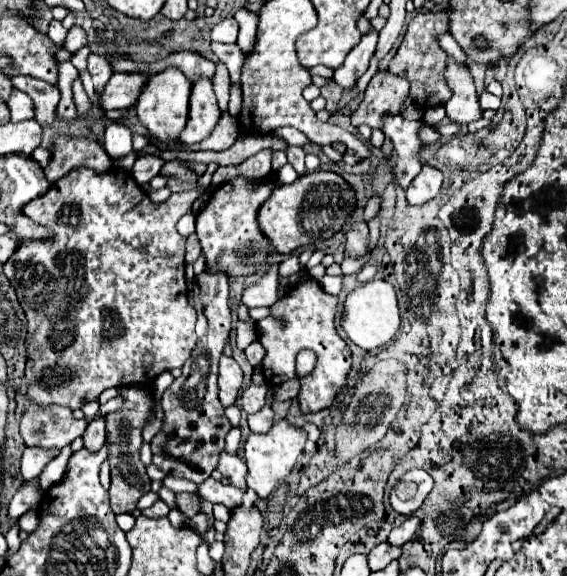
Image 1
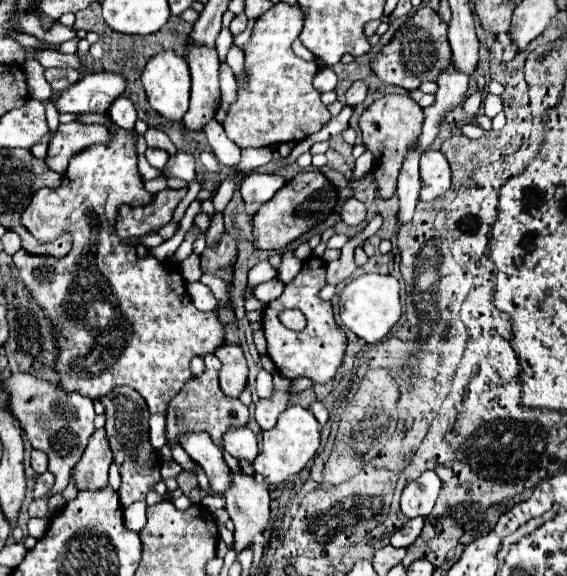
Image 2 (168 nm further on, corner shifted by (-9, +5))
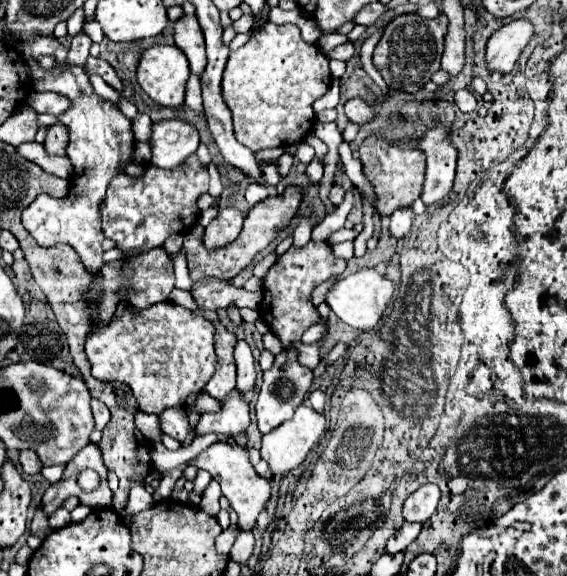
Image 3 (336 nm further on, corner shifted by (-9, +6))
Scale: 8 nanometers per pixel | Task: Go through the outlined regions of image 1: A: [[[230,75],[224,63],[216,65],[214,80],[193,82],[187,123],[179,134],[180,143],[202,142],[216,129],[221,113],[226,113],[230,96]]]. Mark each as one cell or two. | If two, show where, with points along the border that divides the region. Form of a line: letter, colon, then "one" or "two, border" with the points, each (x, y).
A: two, border (211, 80), (218, 109), (221, 112)

